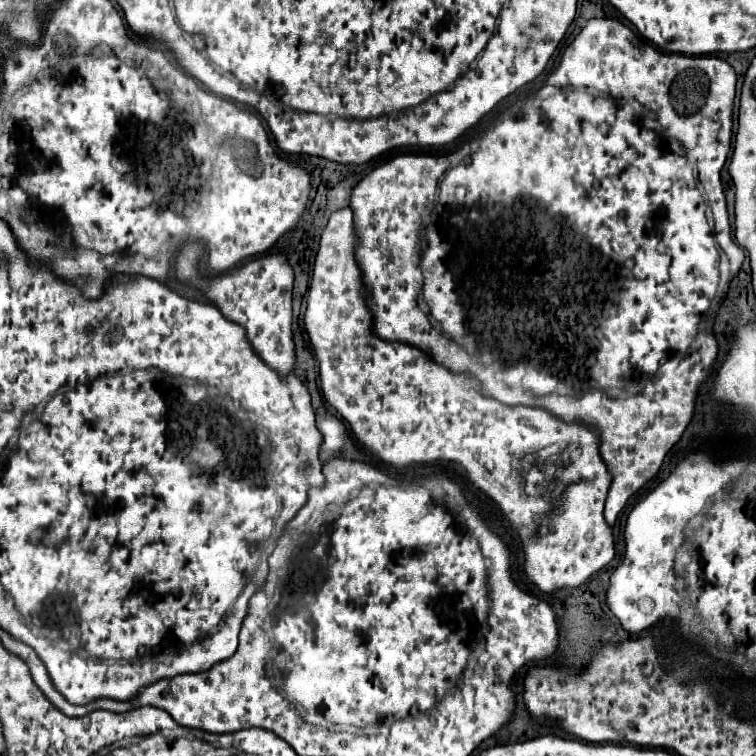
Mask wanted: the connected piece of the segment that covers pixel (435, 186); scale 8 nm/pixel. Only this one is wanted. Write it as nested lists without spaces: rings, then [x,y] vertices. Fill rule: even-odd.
[[[594,18],[594,20],[588,20],[588,24],[582,28],[582,32],[576,36],[576,40],[564,50],[556,72],[549,76],[547,83],[537,94],[539,95],[534,95],[526,102],[527,111],[522,110],[522,113],[516,114],[516,116],[506,117],[507,110],[496,114],[496,109],[493,109],[462,136],[444,146],[442,152],[444,156],[428,156],[432,153],[407,153],[404,156],[396,156],[396,158],[388,160],[386,164],[372,170],[366,178],[362,178],[358,182],[358,186],[354,188],[352,200],[350,200],[350,206],[356,216],[356,230],[360,236],[360,244],[356,248],[356,260],[364,272],[364,282],[370,292],[370,308],[374,312],[374,332],[380,338],[400,340],[400,342],[408,342],[416,348],[422,348],[436,362],[444,364],[452,372],[458,372],[458,362],[450,362],[450,354],[454,354],[452,350],[460,344],[470,354],[476,354],[471,356],[475,356],[476,360],[482,362],[484,366],[494,366],[498,378],[484,382],[484,386],[486,386],[484,390],[492,398],[496,398],[504,404],[544,406],[566,422],[578,420],[578,422],[584,422],[584,424],[600,430],[600,440],[602,440],[600,454],[604,458],[608,470],[612,472],[612,484],[610,484],[610,492],[606,498],[604,518],[610,526],[614,526],[616,516],[624,508],[628,498],[632,494],[636,494],[648,480],[652,480],[656,476],[666,454],[680,440],[682,432],[686,430],[686,426],[694,414],[694,402],[696,402],[698,388],[708,378],[710,368],[718,356],[718,344],[712,334],[710,322],[708,322],[708,326],[700,328],[702,314],[706,314],[710,310],[712,300],[718,292],[718,280],[720,280],[718,246],[728,256],[730,270],[740,270],[740,266],[744,262],[744,252],[732,238],[730,216],[726,210],[724,188],[720,182],[720,170],[726,162],[726,156],[730,152],[730,140],[732,140],[732,124],[734,124],[732,110],[734,110],[734,94],[736,94],[736,74],[734,74],[732,66],[720,58],[662,54],[652,44],[640,40],[622,22],[610,20],[610,18],[602,18],[602,20]],[[432,204],[434,204],[434,210],[432,210],[430,222],[428,222],[428,236],[424,236],[424,256],[422,256],[422,264],[420,264],[418,230],[420,230],[424,218],[428,218]],[[420,288],[430,304],[432,318],[444,326],[444,332],[450,334],[452,340],[440,340],[440,332],[434,330],[427,315],[422,315],[422,309],[418,307]],[[454,310],[458,310],[458,314],[460,314],[460,324],[454,324]],[[580,342],[582,342],[580,356],[584,358],[584,364],[588,364],[588,368],[582,368],[582,366],[570,368],[570,364],[580,364],[580,356],[576,352],[576,344],[580,344]],[[638,374],[642,378],[646,378],[646,374],[652,376],[650,382],[642,388],[642,392],[630,394],[624,398],[612,398],[602,392],[604,388],[606,390],[624,388]],[[556,388],[564,388],[564,396],[532,394],[532,392],[556,392]]]

